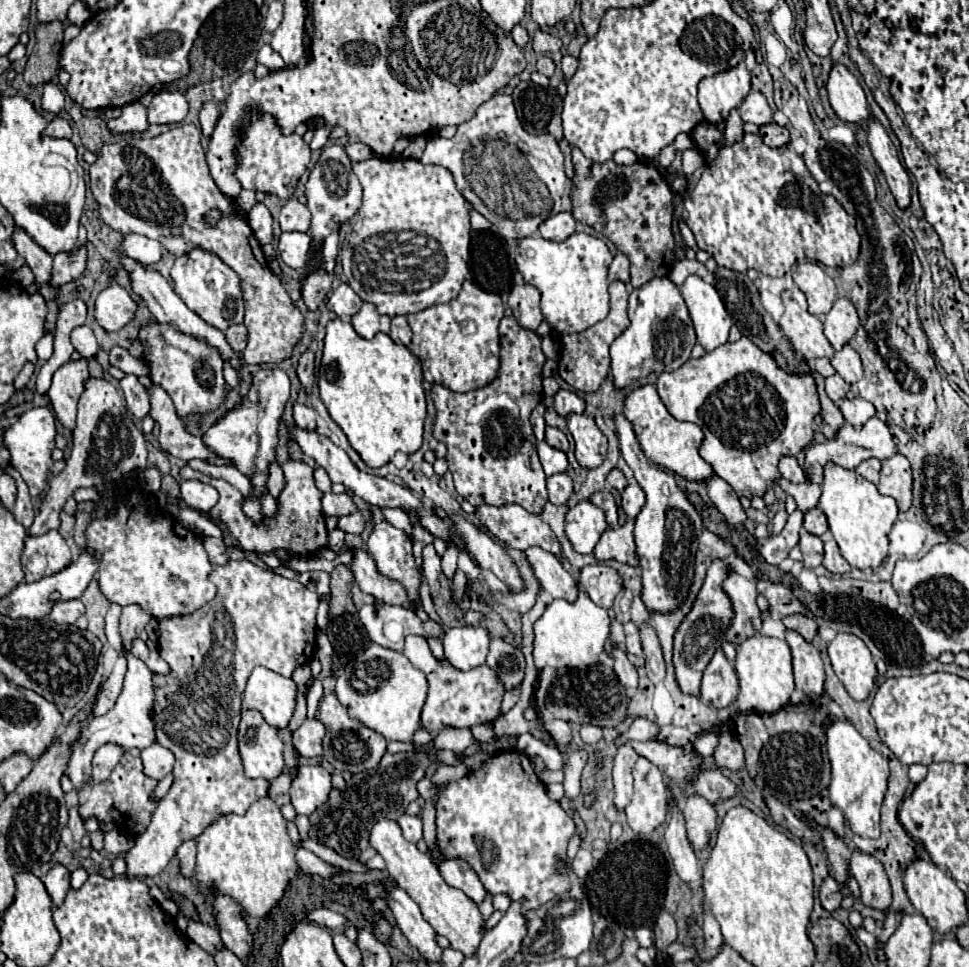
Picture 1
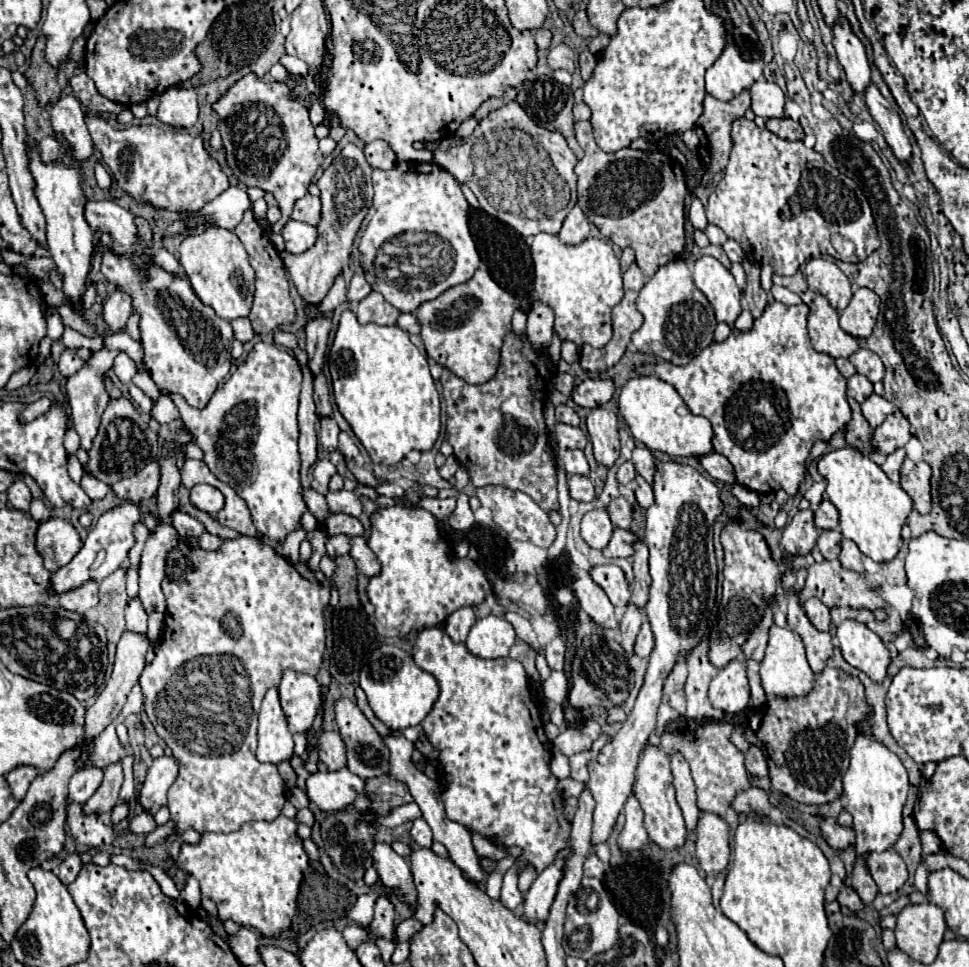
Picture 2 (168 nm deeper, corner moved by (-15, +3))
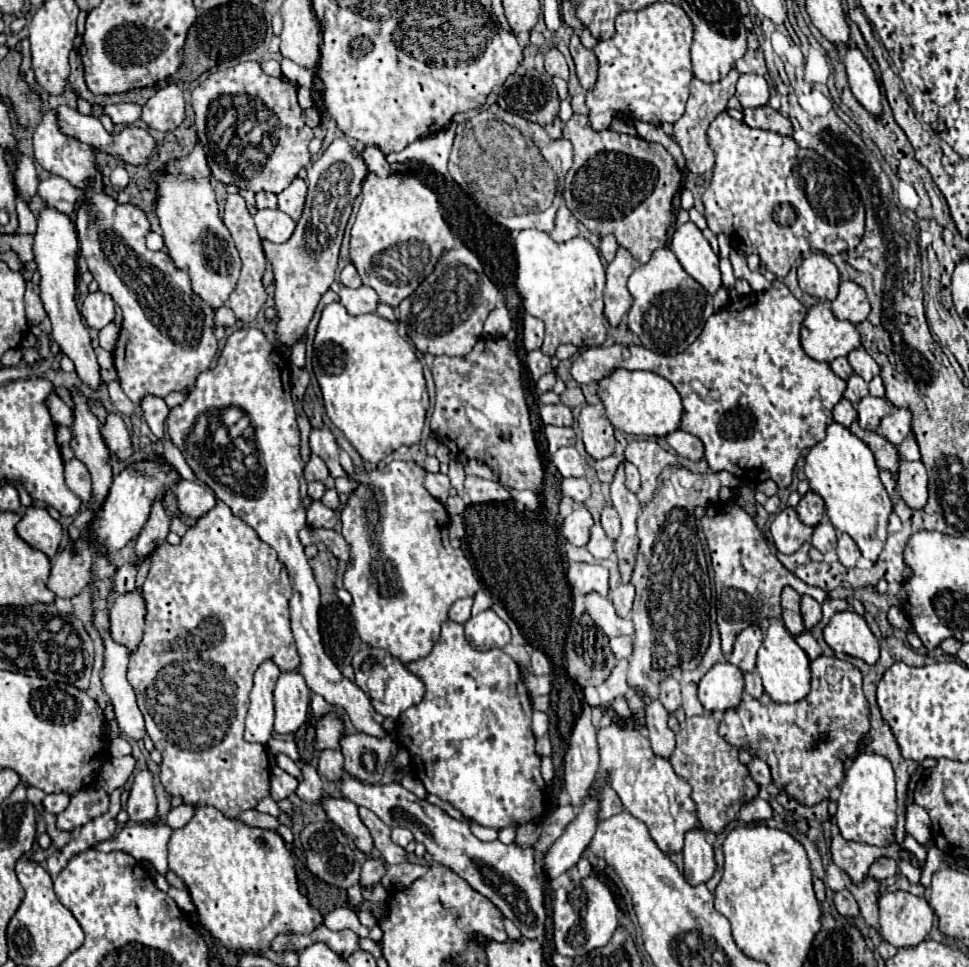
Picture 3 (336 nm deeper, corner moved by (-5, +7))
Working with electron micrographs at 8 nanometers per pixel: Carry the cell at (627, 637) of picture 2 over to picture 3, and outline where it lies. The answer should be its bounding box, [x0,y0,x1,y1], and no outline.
[610,583,634,617]

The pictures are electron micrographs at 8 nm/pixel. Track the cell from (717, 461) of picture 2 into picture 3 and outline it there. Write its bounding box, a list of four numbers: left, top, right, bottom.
[664,429,704,459]

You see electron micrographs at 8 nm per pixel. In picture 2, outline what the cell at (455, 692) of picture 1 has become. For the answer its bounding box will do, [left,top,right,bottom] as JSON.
[412,627,570,873]

